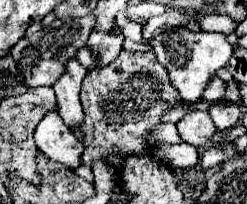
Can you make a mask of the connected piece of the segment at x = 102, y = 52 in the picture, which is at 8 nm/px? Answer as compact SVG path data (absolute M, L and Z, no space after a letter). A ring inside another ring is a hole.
M110 30L105 33L101 31L93 31L89 36L87 45L94 48L94 52L98 56L98 66L106 66L108 62L112 62L116 59L116 56L120 53L124 42L124 35L122 32L116 30ZM117 38L117 44L116 43Z

